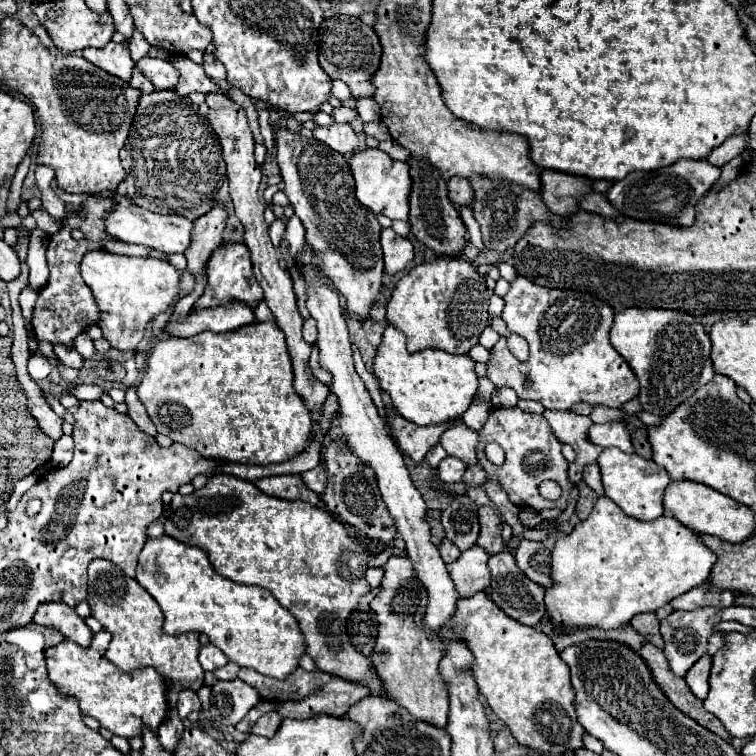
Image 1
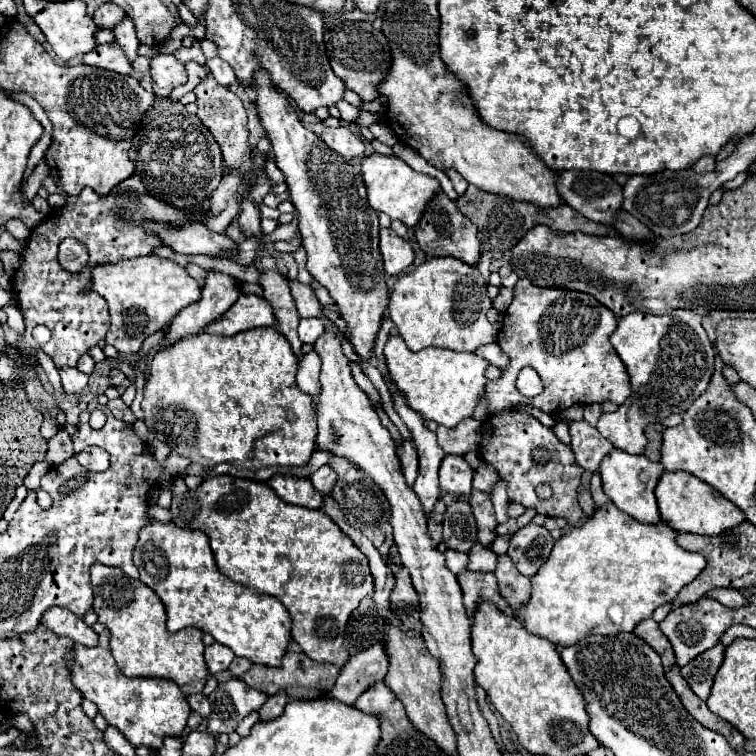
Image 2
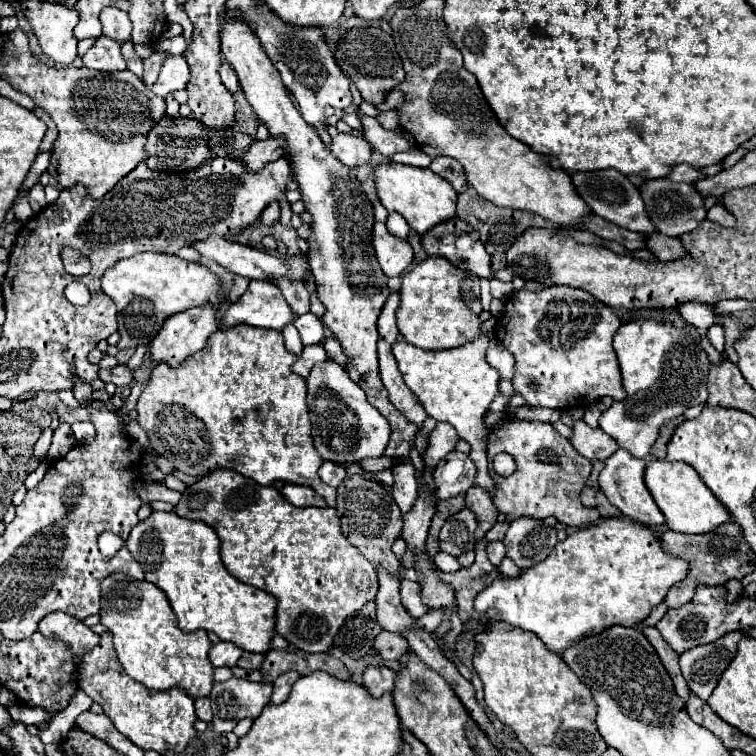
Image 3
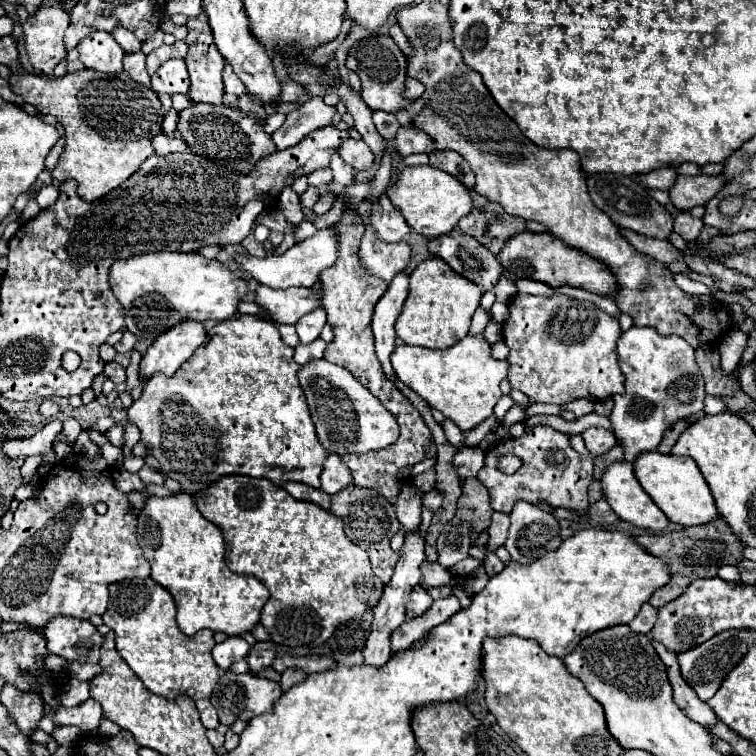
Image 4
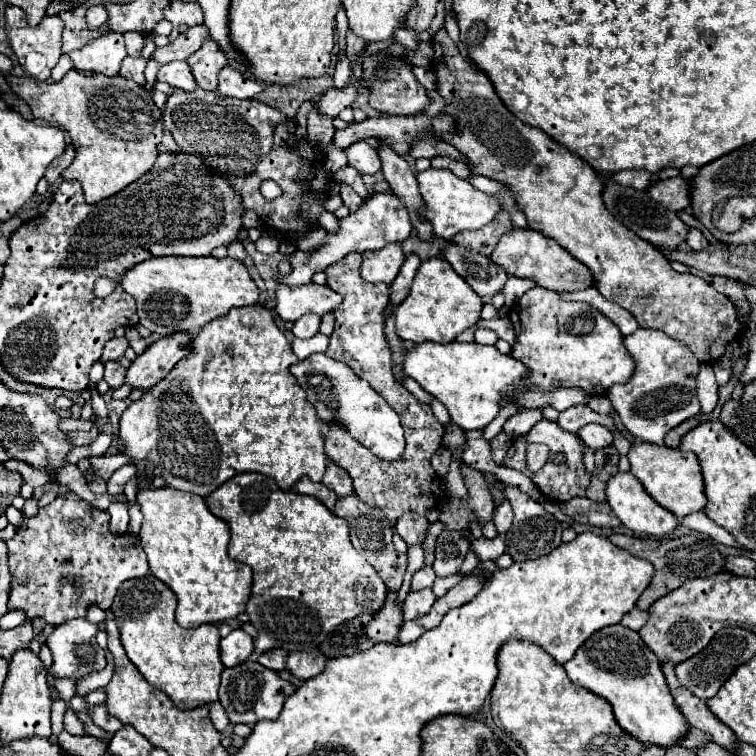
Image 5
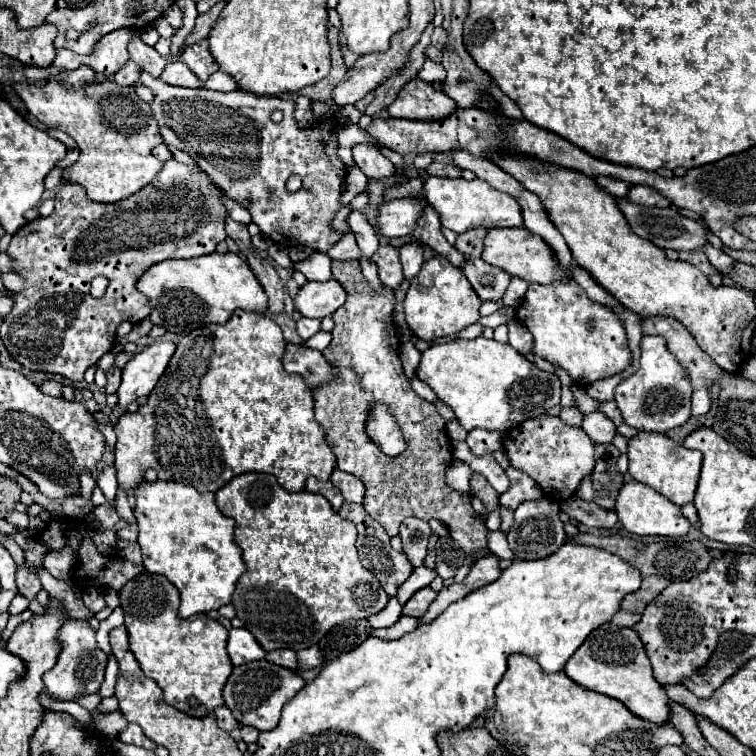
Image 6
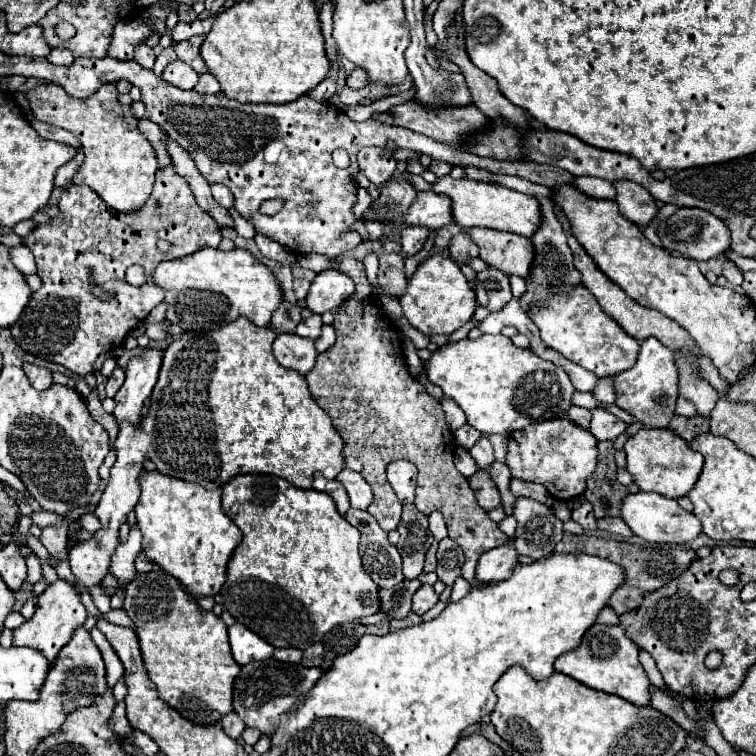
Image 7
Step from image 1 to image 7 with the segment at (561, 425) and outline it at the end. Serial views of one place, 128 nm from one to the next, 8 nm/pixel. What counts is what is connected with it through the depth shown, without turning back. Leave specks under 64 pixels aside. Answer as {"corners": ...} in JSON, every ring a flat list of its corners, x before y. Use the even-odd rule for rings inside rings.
{"corners":[[602,408,592,410,590,432,596,440,616,440,624,430,626,430,626,424,620,418,616,418,614,414,610,414]]}

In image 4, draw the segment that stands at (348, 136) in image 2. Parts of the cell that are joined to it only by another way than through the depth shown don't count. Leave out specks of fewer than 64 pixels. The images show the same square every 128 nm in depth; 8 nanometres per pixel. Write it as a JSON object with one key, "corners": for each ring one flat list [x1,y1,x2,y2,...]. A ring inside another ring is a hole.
{"corners":[[348,138,348,142,344,142,344,146,338,148,338,154,346,164,350,164,356,170,368,170,374,164,372,150,368,148,368,144,364,144,364,140]]}

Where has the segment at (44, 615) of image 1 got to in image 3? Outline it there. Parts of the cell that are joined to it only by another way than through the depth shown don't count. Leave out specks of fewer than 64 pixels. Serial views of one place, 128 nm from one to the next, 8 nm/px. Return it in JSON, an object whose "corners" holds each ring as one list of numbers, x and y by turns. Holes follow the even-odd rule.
{"corners":[[52,612,52,614,44,616,40,620,38,630,48,638,66,640,70,644,70,650,76,656,90,652,100,640,100,636,94,634,82,620,78,620,70,614,64,614,64,612]]}

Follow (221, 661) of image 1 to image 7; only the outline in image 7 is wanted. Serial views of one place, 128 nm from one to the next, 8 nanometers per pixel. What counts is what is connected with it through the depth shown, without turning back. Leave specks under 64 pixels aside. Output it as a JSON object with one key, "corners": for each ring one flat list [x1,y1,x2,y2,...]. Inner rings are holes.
{"corners":[[236,622,234,626,228,628,228,634,230,634,232,656,240,666,250,664,254,660,266,660,274,652,274,648,268,642,264,642,260,636,244,628,244,624]]}

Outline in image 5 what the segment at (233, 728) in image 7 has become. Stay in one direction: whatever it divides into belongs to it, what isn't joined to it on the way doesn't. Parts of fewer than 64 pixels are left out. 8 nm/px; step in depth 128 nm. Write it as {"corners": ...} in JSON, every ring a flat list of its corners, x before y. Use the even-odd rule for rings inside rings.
{"corners":[[220,702,210,704,210,720,212,720,212,724,214,724,214,728,216,728,218,732,224,732,224,730,228,728,230,720,228,720,228,716,226,716,224,708,220,706]]}

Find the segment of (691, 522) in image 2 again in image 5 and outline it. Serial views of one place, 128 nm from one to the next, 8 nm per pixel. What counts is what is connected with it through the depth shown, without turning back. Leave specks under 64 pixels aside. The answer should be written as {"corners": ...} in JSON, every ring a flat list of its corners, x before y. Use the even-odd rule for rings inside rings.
{"corners":[[634,442,630,452,630,472,642,482,644,490,666,510,670,510,676,518,684,518,692,512,702,512,706,508,704,496,704,480,700,474,700,462,696,454,672,450,668,446,656,446,648,442]]}

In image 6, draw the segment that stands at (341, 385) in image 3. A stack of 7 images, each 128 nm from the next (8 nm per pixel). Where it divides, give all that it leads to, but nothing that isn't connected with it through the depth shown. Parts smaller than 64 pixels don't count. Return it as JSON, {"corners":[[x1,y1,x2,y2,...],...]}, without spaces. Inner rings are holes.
{"corners":[[288,344,282,362,284,362,286,372,300,374,310,390,316,390,318,386,326,384,334,376,332,366,324,360,322,352,310,350,310,348,304,348,304,346],[384,404,372,406,372,412,370,412,368,424,366,424,366,432,368,432,368,438,372,438,374,444,386,456,400,456,400,452,404,452,404,448,406,448,404,436,400,432,396,420,392,420,392,414,388,412,388,408,384,408]]}

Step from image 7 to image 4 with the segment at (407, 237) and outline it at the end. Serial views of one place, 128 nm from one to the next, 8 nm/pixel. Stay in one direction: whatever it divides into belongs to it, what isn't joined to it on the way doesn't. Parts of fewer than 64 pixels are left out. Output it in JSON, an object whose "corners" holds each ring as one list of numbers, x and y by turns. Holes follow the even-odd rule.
{"corners":[[400,272,398,276,394,276,386,294,376,304,374,320,372,320,372,330,374,330,374,338,376,338,376,354,382,364,384,374,390,380,396,380,396,372,390,364,390,354,396,348,394,346,394,340,396,340,394,322,402,312,406,296,408,296,408,274]]}

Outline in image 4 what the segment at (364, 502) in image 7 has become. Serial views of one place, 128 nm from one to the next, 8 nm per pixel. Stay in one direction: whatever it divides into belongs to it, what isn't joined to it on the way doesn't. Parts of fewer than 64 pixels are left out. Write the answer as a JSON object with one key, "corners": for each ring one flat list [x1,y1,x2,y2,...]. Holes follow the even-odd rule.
{"corners":[[330,454,324,462,324,470,322,470,320,480,322,480,322,490,324,492,336,494,352,482,352,474,350,474,350,468,342,462,340,456]]}

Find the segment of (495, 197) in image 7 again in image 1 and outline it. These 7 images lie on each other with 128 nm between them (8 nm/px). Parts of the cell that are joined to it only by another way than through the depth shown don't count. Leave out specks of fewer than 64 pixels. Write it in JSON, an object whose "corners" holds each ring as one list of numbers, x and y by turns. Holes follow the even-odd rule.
{"corners":[[356,150,348,158,354,182,356,182,356,198,370,208,374,214,384,214,390,220,404,220,408,222,408,194,410,194,410,174,408,174,408,164,400,160,392,160,386,152,382,150]]}

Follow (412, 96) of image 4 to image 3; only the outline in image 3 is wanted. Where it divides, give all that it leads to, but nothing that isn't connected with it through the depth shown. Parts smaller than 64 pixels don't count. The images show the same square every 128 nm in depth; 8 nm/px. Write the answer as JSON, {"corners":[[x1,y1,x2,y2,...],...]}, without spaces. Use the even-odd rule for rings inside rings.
{"corners":[[392,90,392,92,388,92,388,96,386,96,386,102,382,104,382,106,376,106,380,112,386,112,386,110,396,110,398,106,402,106,404,104,404,94,400,92,400,90]]}

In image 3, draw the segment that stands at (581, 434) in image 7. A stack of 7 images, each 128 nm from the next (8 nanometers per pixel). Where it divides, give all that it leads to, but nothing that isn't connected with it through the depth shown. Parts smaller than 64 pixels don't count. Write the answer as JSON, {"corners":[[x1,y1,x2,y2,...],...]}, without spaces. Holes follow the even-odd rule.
{"corners":[[506,420,500,428,494,428,490,434,488,434,488,448,486,448,486,454,488,454,488,460,490,460,490,476,496,480,498,484,498,492,494,496,494,504,498,508,498,512,506,514,508,520,516,520,520,516,532,516,536,520,544,520,548,516,554,516,558,522,562,524,568,524,568,526,588,526,592,522,596,522,600,518,600,514,592,508,584,508,580,504,580,490,584,488,590,472,592,472,592,464,588,460,584,460,570,444,568,438,560,436,552,424,546,424,546,422,528,422,528,420],[500,452,506,452,514,458,516,462,516,470,508,476,508,478,502,478,494,472,492,468,492,460,496,454],[566,476,578,476,580,480,578,482,568,482,564,480]]}

